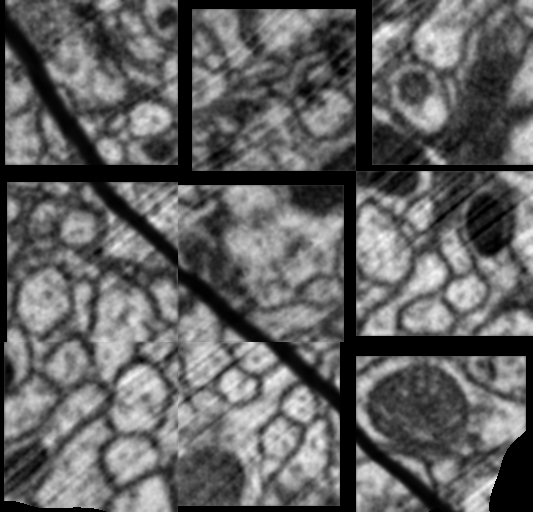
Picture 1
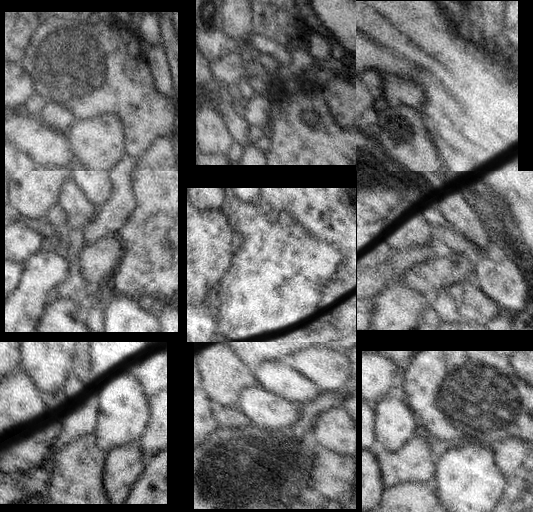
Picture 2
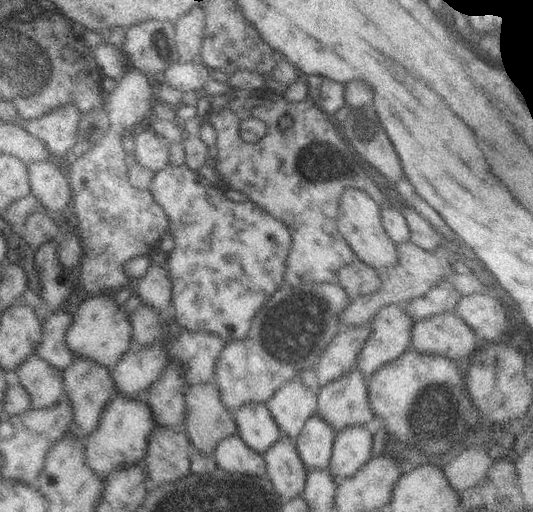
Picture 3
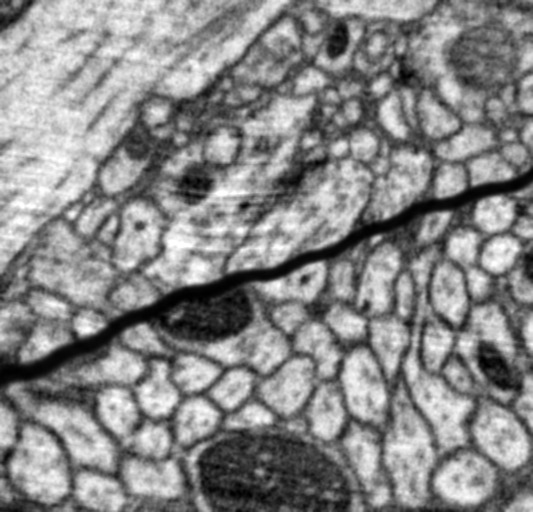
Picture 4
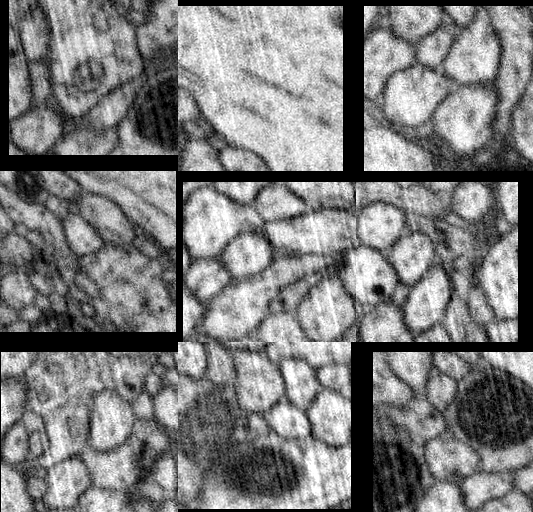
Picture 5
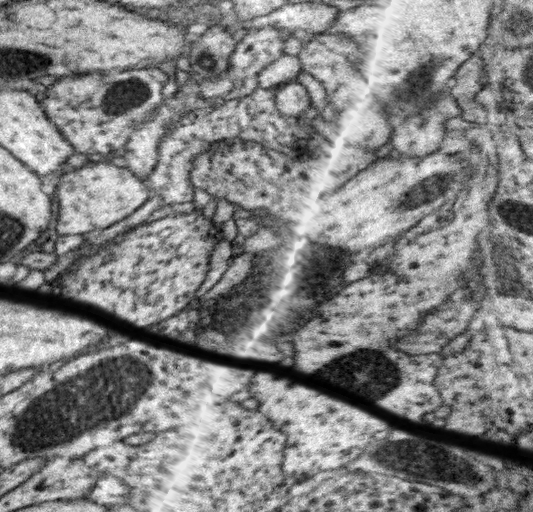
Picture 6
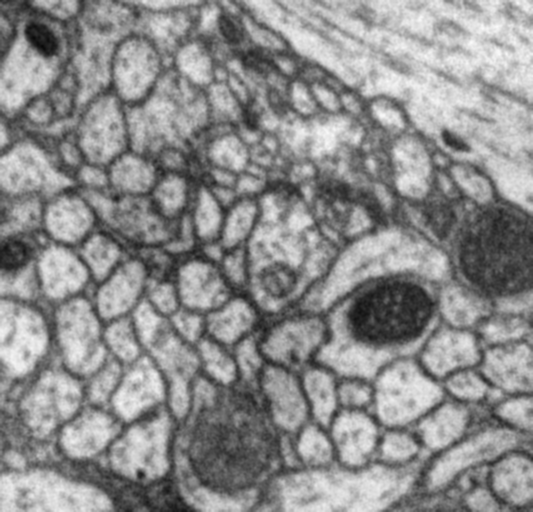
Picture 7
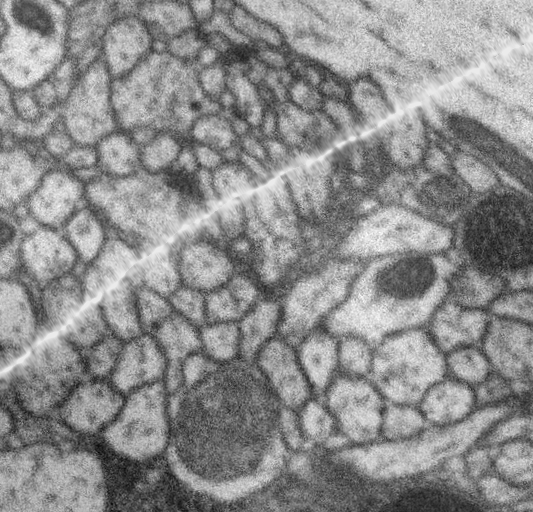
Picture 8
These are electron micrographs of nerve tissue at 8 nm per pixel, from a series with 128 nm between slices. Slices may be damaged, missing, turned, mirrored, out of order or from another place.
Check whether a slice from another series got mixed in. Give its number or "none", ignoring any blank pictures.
6

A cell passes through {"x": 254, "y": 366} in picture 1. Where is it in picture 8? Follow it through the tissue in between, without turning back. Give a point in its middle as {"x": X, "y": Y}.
{"x": 319, "y": 355}

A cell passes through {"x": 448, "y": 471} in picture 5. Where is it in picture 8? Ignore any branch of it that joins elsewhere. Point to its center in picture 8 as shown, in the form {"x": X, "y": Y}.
{"x": 473, "y": 288}

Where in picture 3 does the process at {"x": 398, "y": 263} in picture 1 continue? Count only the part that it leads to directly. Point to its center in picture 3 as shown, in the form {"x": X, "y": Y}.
{"x": 359, "y": 221}

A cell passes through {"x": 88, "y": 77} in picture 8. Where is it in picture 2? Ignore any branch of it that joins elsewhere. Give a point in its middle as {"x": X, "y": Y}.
{"x": 35, "y": 182}

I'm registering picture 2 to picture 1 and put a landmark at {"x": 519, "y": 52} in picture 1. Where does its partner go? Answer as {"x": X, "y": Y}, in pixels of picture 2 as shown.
{"x": 509, "y": 93}

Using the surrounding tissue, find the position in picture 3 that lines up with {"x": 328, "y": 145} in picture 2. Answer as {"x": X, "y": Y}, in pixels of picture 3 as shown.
{"x": 266, "y": 149}

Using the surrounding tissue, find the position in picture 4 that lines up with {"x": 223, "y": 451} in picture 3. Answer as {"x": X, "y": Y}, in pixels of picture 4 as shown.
{"x": 279, "y": 416}

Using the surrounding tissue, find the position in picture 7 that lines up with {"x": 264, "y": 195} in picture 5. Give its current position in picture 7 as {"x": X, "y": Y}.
{"x": 453, "y": 378}

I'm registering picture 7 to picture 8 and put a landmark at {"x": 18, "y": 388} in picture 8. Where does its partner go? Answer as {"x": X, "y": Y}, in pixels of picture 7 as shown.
{"x": 29, "y": 407}

